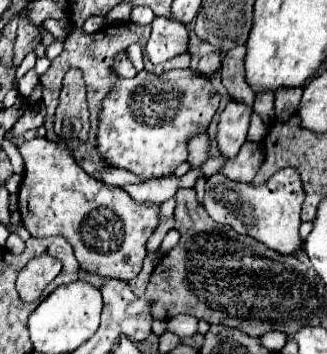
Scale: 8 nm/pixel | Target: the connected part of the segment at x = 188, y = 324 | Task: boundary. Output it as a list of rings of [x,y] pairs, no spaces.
[[[187,314],[175,316],[175,318],[167,320],[167,330],[173,332],[173,334],[177,334],[177,336],[181,336],[181,338],[191,336],[191,334],[197,332],[197,318],[187,316]]]

